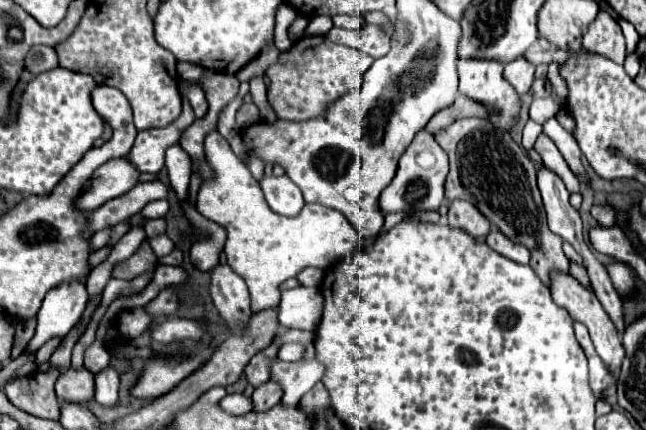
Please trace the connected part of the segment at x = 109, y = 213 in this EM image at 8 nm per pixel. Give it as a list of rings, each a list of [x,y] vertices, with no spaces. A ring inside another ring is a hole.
[[[159,180],[137,184],[127,194],[123,194],[119,198],[113,198],[107,204],[99,206],[97,210],[93,210],[91,226],[95,226],[95,230],[115,226],[115,224],[123,222],[125,218],[141,212],[141,208],[147,202],[157,200],[157,198],[167,198],[167,196],[169,196],[169,186],[159,182]]]

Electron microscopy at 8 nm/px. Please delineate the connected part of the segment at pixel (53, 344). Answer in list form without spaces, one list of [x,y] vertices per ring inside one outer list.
[[[53,338],[53,340],[49,340],[47,344],[43,344],[43,346],[35,352],[35,364],[37,364],[37,368],[39,368],[39,370],[47,366],[49,356],[51,356],[51,354],[53,354],[53,350],[59,346],[59,342],[61,342],[61,338]]]

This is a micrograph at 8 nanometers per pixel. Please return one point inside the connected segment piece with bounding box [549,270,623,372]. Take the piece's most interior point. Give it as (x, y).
(578, 300)

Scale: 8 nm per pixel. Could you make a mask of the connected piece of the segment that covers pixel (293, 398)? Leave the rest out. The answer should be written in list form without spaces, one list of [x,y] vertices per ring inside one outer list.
[[[273,358],[269,364],[271,380],[283,388],[283,406],[297,406],[301,396],[307,394],[321,378],[323,378],[323,364],[313,360],[299,360],[299,362],[285,362],[281,358]]]

